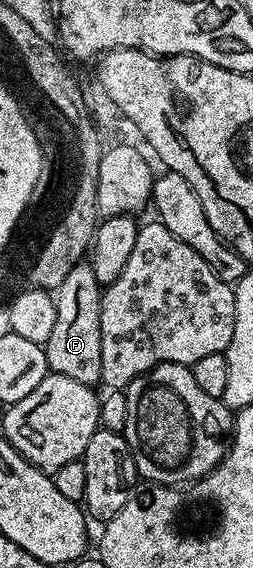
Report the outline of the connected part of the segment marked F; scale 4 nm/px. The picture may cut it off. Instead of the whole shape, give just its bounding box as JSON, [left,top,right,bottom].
[43,264,102,387]

